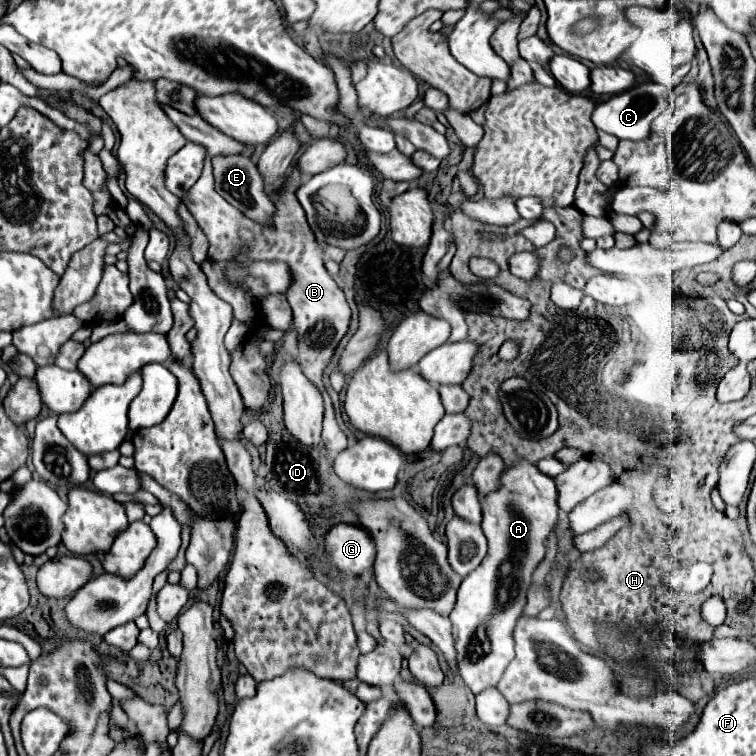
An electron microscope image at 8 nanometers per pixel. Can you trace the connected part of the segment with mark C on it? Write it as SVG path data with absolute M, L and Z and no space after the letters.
M645 82L639 86L629 88L617 96L611 96L607 102L601 102L593 112L593 124L607 134L625 140L641 140L651 134L651 122L669 108L669 90L659 82Z

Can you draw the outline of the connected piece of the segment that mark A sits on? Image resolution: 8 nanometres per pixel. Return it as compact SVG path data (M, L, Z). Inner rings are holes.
M521 460L517 466L507 468L503 474L503 486L497 492L491 492L483 498L483 522L481 528L487 536L489 550L485 560L475 568L459 586L457 602L453 612L449 614L453 622L453 638L455 638L455 650L457 650L457 668L463 678L463 682L471 688L473 694L479 694L481 690L495 686L501 678L501 672L507 668L507 664L513 660L513 628L517 618L523 612L525 606L525 594L531 584L533 570L545 556L545 542L551 534L551 530L557 524L557 486L555 480L545 476L537 470L537 466L529 464L527 460Z

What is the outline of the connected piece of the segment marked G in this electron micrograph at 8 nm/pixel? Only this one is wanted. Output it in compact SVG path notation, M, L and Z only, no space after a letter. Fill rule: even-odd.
M337 524L325 536L325 550L337 570L359 576L373 568L377 546L371 534L357 524Z

